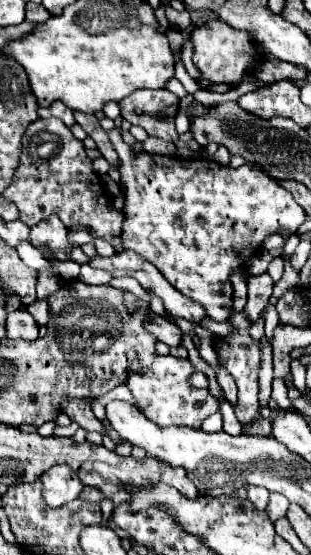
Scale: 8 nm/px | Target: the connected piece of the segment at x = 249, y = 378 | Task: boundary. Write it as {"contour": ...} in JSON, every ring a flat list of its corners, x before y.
{"contour":[[232,310,230,318,226,320,232,324,232,332,228,336,212,336,212,348,216,350,218,358,220,358,220,366,232,374,236,386,238,386,238,406,236,406,236,416,238,420,250,422,256,412,258,412,258,370,260,370,260,362,262,362,262,344,258,340,254,340,250,336,250,320,248,316,242,312]]}

